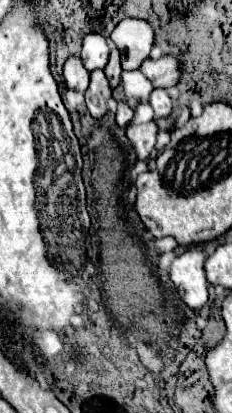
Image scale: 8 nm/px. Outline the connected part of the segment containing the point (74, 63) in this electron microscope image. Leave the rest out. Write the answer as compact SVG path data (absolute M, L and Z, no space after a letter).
M69 56L63 66L63 78L69 88L85 92L89 86L89 72L85 70L83 62L79 56Z

